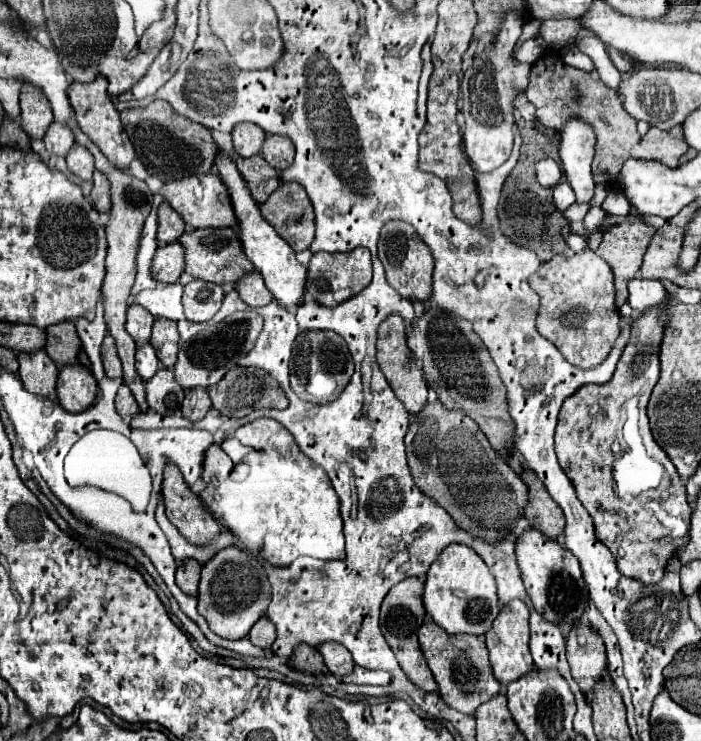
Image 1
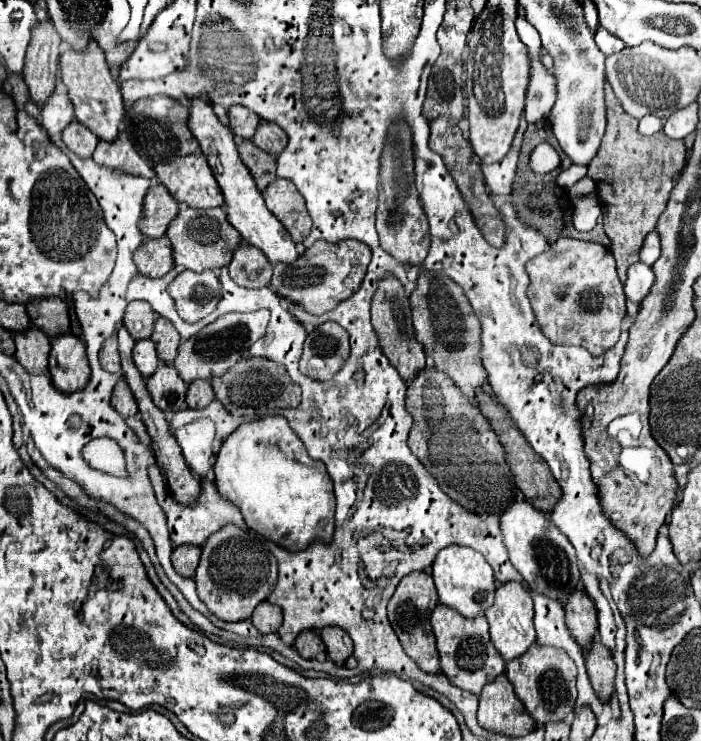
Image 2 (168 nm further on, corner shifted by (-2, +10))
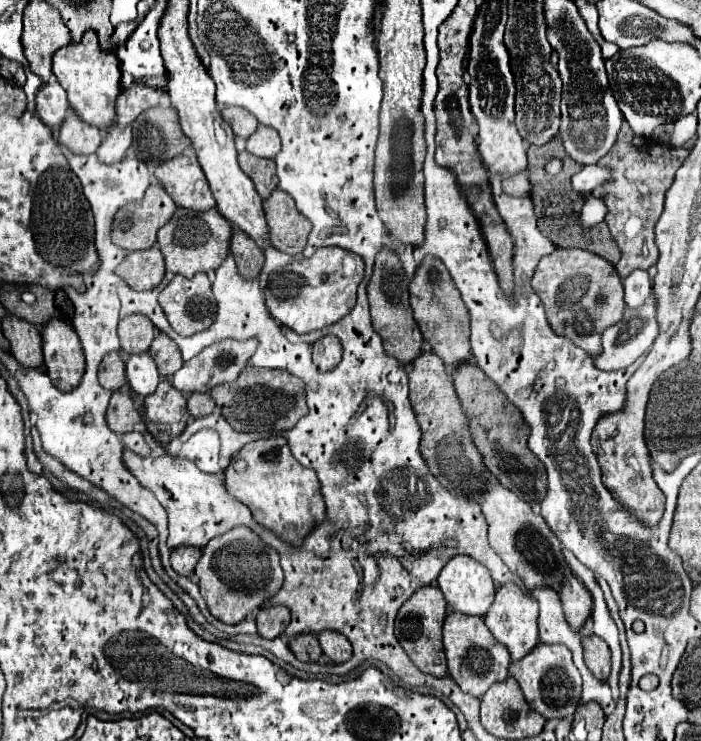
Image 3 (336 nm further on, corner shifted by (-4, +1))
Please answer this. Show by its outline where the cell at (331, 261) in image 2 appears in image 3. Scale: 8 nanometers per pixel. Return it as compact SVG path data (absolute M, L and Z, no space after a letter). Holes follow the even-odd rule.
M340 247L318 249L310 259L292 261L270 273L268 285L264 287L266 309L274 321L300 335L322 329L350 313L362 275L364 261L356 253Z

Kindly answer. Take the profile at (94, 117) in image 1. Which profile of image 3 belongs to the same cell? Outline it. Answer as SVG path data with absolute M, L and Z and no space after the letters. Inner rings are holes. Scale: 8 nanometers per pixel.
M86 31L80 43L68 43L66 47L54 53L52 73L56 75L58 83L66 89L70 107L90 125L94 127L108 127L114 123L116 117L116 97L120 93L120 65L114 49L102 49L98 45L98 37L94 31Z

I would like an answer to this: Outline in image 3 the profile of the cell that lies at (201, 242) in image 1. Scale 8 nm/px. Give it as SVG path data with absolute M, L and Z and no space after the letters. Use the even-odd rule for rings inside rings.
M176 209L172 219L158 231L156 243L166 259L168 273L180 273L184 277L194 277L200 271L216 269L230 251L230 233L232 225L216 211L192 211L192 209Z

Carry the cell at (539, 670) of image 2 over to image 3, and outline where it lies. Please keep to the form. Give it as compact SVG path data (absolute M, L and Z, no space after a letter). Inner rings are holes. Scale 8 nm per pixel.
M538 643L526 657L512 661L510 665L510 675L518 681L528 705L542 713L546 719L562 719L562 717L572 717L574 709L580 703L580 673L576 665L572 663L572 653L566 645L562 643Z

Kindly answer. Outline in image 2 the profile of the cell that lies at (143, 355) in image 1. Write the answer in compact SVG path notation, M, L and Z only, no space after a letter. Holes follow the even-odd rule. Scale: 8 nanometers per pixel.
M140 340L134 346L134 362L138 366L138 370L148 378L152 376L152 372L156 372L158 368L158 354L156 354L156 346L154 342L148 340Z

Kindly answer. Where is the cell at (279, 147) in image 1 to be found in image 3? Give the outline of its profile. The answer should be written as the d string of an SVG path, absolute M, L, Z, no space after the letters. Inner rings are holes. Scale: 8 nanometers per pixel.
M258 125L258 129L246 139L246 151L256 157L272 159L280 151L280 135L276 129Z

